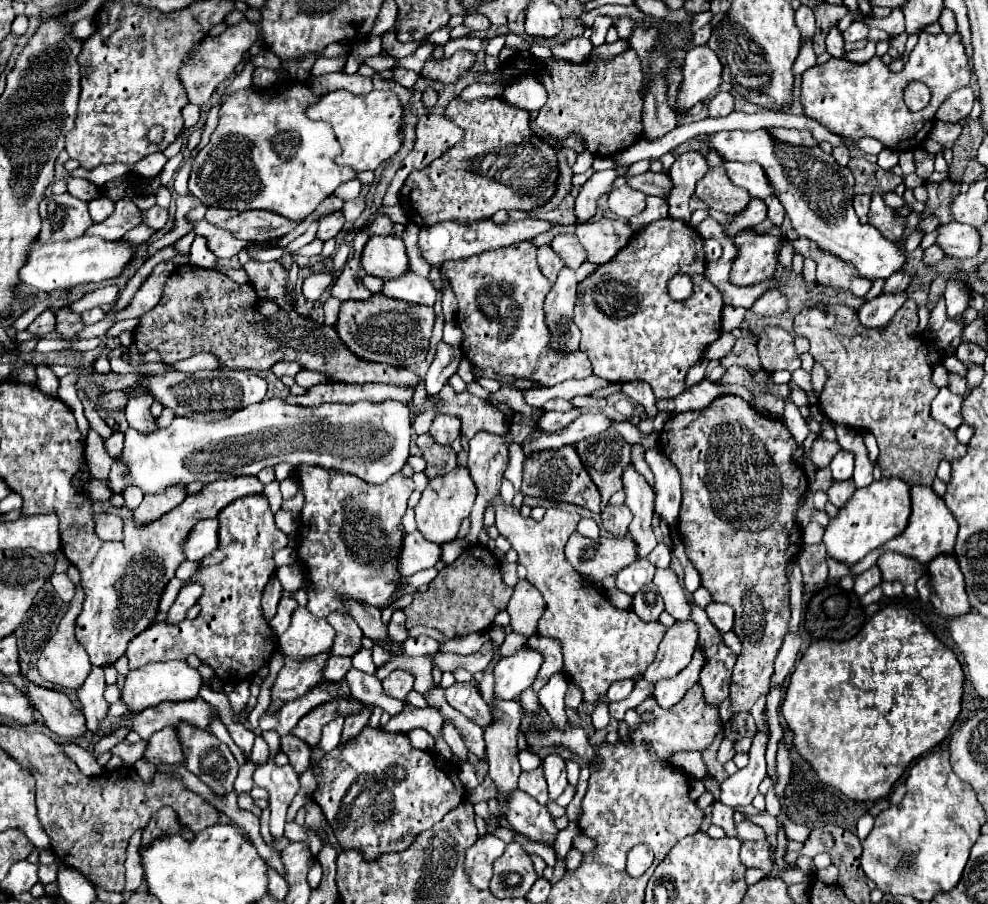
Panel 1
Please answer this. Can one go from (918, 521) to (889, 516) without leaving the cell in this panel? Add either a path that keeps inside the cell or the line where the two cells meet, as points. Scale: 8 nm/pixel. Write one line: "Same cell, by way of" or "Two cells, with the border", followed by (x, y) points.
Two cells, with the border (850, 565), (862, 562), (867, 554), (883, 547), (889, 540), (892, 540), (905, 530), (911, 515), (910, 485)

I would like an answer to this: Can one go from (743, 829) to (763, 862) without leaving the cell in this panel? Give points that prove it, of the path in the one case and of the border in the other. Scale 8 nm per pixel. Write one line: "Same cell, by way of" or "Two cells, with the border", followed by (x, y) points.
Two cells, with the border (742, 843), (746, 841), (757, 841), (766, 839)

